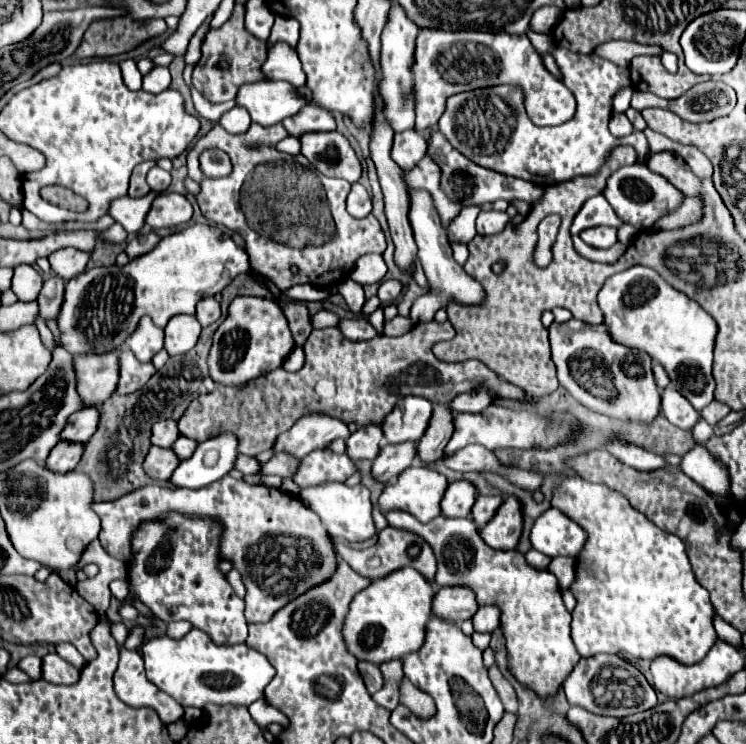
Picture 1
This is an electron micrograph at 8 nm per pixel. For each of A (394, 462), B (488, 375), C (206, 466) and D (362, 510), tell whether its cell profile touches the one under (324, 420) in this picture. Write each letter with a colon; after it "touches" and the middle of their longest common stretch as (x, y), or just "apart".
A: apart
B: touches (305, 415)
C: apart
D: apart

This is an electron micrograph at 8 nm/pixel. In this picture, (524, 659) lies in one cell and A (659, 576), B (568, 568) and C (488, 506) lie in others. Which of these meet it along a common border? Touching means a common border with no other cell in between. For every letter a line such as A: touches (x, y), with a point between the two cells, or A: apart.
A: touches (572, 638)
B: touches (553, 573)
C: touches (474, 522)

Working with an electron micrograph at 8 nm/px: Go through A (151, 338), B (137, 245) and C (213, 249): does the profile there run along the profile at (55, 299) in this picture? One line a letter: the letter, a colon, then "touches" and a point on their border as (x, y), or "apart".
A: apart
B: apart
C: touches (63, 300)

